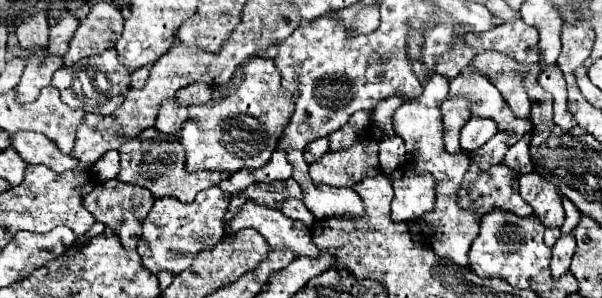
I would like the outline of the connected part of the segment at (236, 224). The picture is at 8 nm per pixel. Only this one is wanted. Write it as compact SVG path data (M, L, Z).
M248 202L226 226L226 230L230 232L238 232L242 228L258 230L274 250L288 248L296 254L296 258L316 258L316 254L320 254L320 250L312 242L310 230L302 222L296 222L292 218L288 220L280 210L268 210L264 206L252 206L252 202Z

